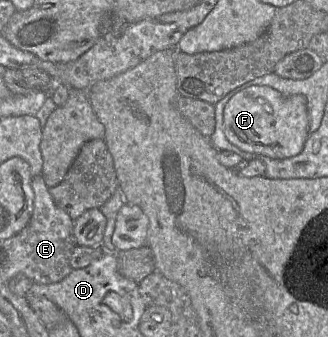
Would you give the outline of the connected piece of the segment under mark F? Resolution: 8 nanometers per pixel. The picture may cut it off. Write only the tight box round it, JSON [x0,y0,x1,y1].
[224,86,310,159]

